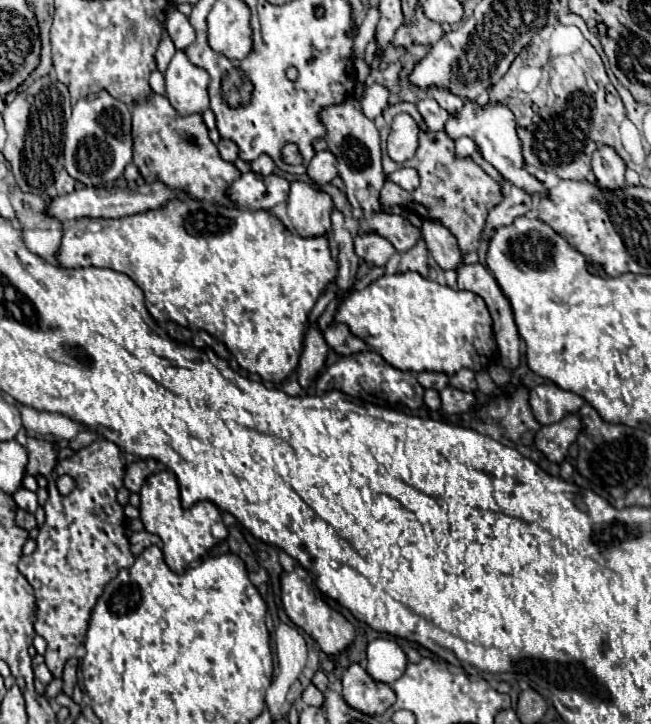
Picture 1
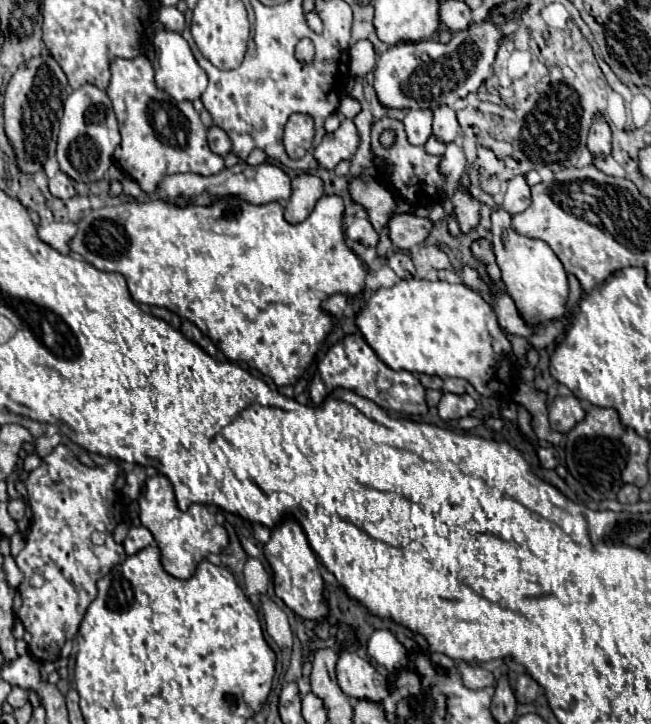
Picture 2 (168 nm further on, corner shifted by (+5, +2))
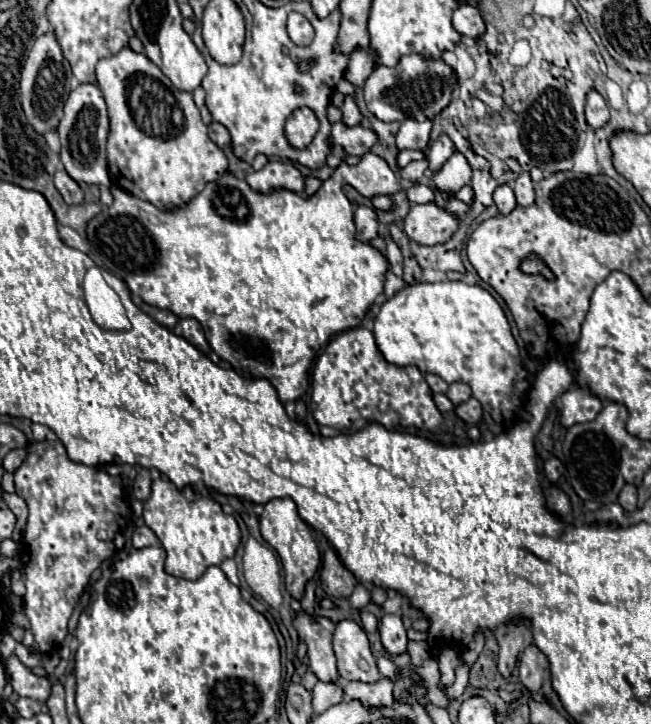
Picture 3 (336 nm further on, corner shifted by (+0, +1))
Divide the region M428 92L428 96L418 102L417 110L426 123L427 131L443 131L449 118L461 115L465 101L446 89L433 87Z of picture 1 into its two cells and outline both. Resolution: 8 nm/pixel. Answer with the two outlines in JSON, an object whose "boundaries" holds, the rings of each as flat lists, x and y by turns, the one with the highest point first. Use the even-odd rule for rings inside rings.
{"boundaries":[[[438,88,429,89,429,95,438,102,439,106,443,108,443,111,447,112,450,118,461,115,461,110,464,107,465,101,459,96,455,96,452,92,446,89,439,90]],[[429,94,418,102,417,110,426,123,427,131,432,133,443,131,447,120,450,118,447,112,443,111,443,108]]]}

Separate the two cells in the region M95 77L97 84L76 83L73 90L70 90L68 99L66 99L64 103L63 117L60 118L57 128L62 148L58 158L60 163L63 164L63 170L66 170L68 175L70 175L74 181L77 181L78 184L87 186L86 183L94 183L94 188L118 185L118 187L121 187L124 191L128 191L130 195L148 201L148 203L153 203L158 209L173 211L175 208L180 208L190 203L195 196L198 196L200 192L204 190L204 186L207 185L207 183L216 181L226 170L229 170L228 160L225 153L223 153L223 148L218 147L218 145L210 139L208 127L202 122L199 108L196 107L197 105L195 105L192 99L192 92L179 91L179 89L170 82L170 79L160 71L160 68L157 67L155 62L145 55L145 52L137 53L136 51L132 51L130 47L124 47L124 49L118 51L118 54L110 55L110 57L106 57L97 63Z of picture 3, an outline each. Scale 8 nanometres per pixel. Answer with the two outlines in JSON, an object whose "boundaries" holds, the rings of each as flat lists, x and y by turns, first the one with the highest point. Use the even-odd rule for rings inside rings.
{"boundaries":[[[130,47,110,55,97,63,95,77,104,96,109,116,109,134,105,145,108,174,112,185,118,185,130,195,153,203,162,210,173,211,190,203,204,190,207,183,219,179,229,164,223,148,218,147,208,135,192,92,179,91,160,71,155,62]],[[76,83,74,85,64,103,63,117,60,118,57,131,62,148,58,158,63,164,63,170,66,170,78,184,87,186,86,183,94,183,94,188,111,187,105,148,109,134,109,116,98,84]]]}

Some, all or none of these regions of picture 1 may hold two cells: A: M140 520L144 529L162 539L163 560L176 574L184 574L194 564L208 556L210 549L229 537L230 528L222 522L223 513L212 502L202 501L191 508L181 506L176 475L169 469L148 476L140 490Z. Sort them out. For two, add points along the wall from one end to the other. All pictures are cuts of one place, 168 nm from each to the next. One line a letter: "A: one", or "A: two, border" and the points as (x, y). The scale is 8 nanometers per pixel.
A: one

